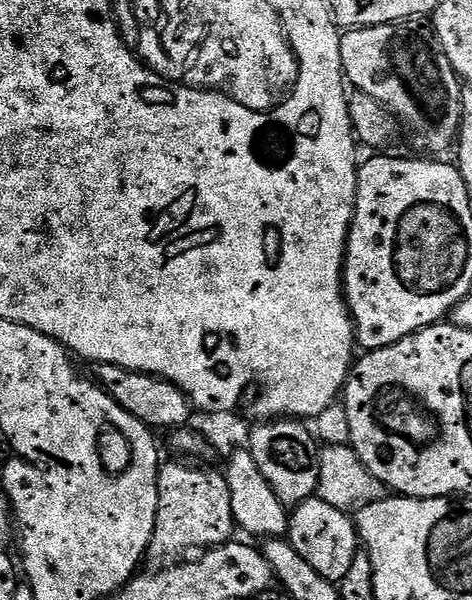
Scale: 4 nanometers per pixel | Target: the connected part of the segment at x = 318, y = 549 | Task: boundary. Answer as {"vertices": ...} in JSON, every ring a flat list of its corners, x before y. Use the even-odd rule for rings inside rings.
{"vertices":[[319,496,308,498,307,501,295,507,290,518,290,541,296,550,309,564,329,582,343,583,345,576,356,560,356,555,361,553,362,539,356,529,355,521,345,511,334,508,334,504,326,504]]}

